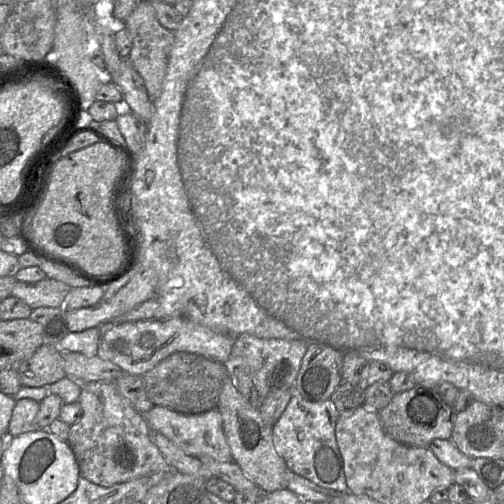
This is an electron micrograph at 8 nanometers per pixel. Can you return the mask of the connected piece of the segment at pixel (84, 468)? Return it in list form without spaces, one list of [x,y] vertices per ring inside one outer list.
[[[111,383],[82,384],[78,403],[82,408],[82,417],[70,426],[67,443],[77,460],[80,476],[94,484],[109,487],[173,471],[151,441],[149,426],[144,416],[135,410]]]

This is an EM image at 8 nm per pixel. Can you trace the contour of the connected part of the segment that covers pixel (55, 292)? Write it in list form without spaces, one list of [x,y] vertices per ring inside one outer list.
[[[45,278],[35,283],[17,281],[11,291],[11,295],[22,300],[31,309],[63,307],[63,301],[70,289],[63,282]]]

